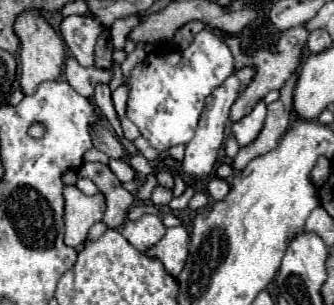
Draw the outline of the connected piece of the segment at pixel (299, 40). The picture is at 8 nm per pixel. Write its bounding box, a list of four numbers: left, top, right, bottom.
[226,27,308,121]

